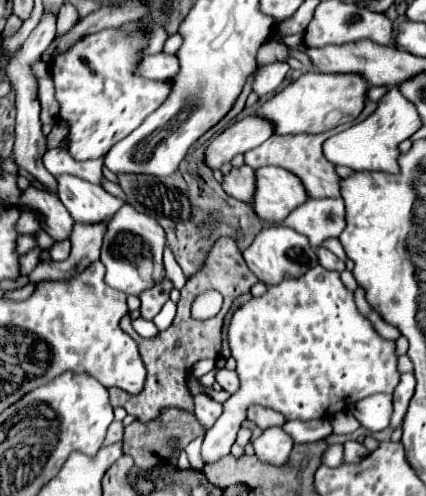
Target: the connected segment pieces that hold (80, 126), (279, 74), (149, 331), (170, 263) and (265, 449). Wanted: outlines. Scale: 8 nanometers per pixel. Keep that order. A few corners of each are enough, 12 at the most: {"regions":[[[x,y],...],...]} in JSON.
{"regions":[[[142,34],[54,58],[72,158],[104,156],[168,98],[134,76]],[[280,62],[264,66],[256,74],[258,96],[274,92],[290,66]],[[142,316],[132,320],[140,336],[152,338],[158,334],[156,326]],[[168,246],[164,250],[164,278],[182,288],[186,276],[174,262]],[[268,428],[252,442],[260,462],[284,464],[292,438]]]}

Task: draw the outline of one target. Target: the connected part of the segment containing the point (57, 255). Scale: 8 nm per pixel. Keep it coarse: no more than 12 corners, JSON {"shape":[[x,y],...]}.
{"shape":[[56,242],[50,256],[56,262],[66,260],[70,242]]}

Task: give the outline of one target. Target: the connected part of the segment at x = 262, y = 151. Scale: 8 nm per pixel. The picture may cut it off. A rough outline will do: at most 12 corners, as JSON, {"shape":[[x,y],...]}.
{"shape":[[332,132],[270,136],[244,154],[254,170],[296,174],[308,198],[336,198],[340,176],[324,158]]}

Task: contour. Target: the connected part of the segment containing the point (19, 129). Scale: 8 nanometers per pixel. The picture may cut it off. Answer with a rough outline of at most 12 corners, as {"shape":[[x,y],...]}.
{"shape":[[44,14],[12,54],[6,76],[16,92],[13,156],[18,166],[56,192],[42,166],[46,136],[38,80],[32,72],[56,36]]}

